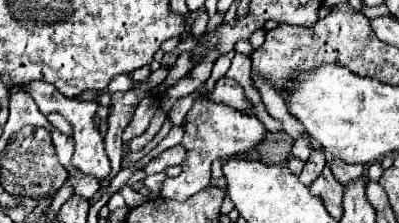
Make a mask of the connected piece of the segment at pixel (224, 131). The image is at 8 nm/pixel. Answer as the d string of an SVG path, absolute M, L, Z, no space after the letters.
M215 80L205 82L205 90L199 92L197 100L193 102L193 108L185 116L185 136L181 140L181 146L187 150L187 158L183 160L183 172L177 178L165 178L163 186L159 190L159 196L169 200L187 200L201 188L209 186L209 166L215 158L227 160L233 156L239 156L241 152L247 152L257 146L257 142L263 138L265 128L263 124L249 114L241 114L225 104L215 104L209 100L209 92L213 90Z

